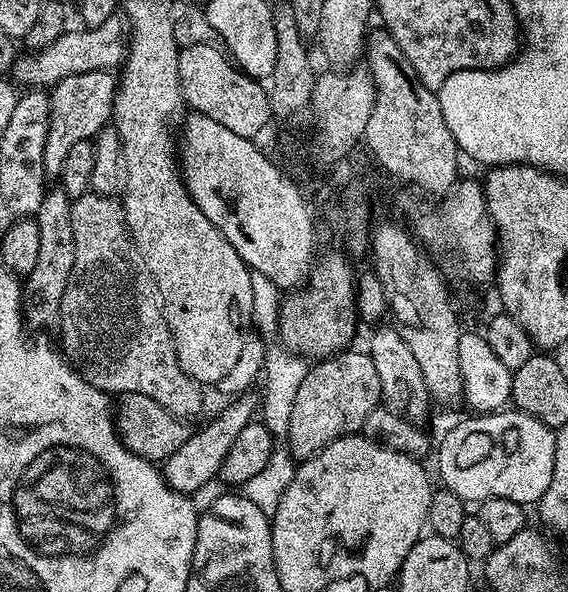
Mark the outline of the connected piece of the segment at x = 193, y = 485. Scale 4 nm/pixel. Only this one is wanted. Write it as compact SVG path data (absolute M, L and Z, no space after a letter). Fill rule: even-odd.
M244 391L233 405L228 405L209 425L204 425L200 430L189 432L186 443L174 451L162 463L164 481L175 493L196 495L205 487L211 486L217 480L222 459L226 459L226 451L230 451L230 443L238 437L238 431L246 427L257 416L258 397L252 391ZM213 480L213 481L212 481ZM197 492L197 493L196 493Z

